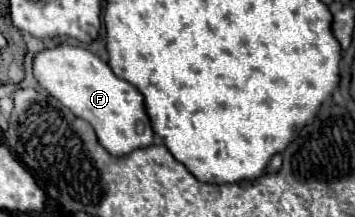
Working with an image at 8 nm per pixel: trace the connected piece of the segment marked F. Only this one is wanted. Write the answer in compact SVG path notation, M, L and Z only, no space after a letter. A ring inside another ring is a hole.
M66 43L56 45L54 49L42 49L32 59L32 71L42 89L68 107L76 117L88 121L94 127L100 145L112 155L126 155L154 141L140 91L128 81L116 77L108 63L88 49ZM136 123L144 125L142 133L136 131Z

